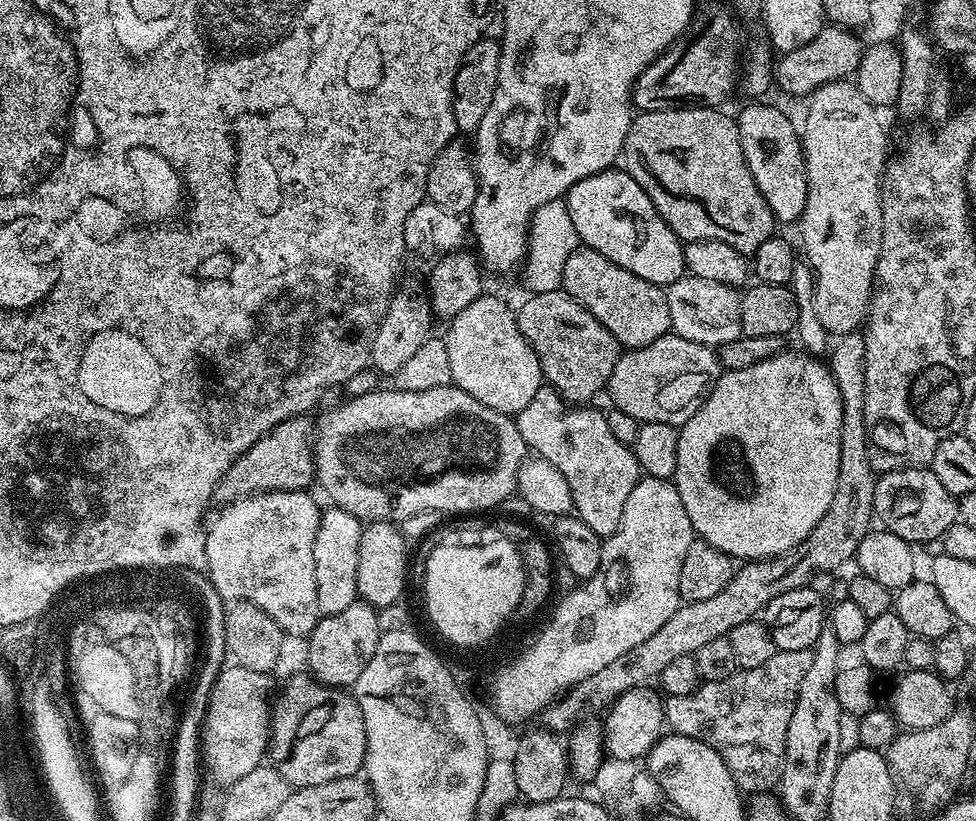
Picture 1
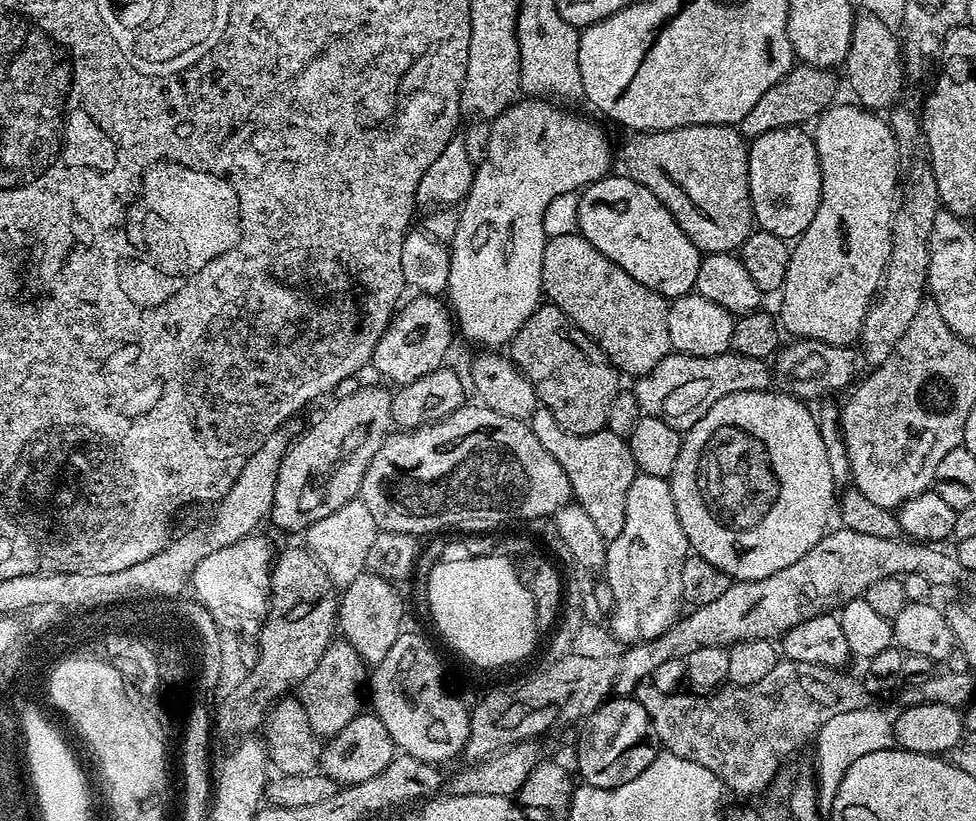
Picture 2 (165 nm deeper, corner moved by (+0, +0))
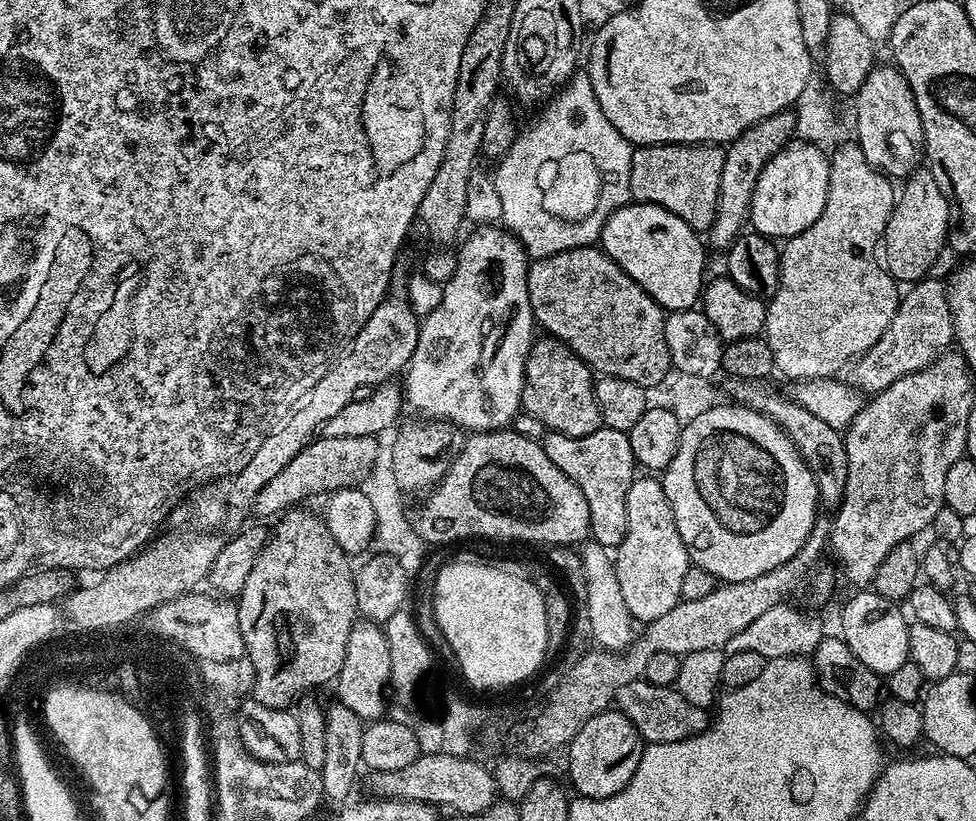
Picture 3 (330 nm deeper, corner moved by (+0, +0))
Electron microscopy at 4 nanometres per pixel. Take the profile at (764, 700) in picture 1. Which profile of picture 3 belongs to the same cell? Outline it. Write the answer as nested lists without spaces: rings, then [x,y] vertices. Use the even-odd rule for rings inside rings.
[[[646,679],[631,680],[626,682],[618,690],[614,701],[615,707],[630,718],[630,722],[638,730],[638,734],[648,744],[665,744],[666,742],[678,742],[699,732],[705,732],[710,723],[707,711],[682,698],[682,694],[675,687],[663,688],[654,686]]]

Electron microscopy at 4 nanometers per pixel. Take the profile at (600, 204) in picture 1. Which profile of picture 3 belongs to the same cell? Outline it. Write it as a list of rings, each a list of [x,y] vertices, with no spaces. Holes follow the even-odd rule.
[[[629,202],[610,214],[599,238],[602,250],[668,312],[696,308],[706,283],[703,239],[682,218],[657,204]]]

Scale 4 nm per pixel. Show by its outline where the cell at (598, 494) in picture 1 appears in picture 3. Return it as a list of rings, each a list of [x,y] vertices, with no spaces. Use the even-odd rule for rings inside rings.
[[[601,426],[594,434],[567,436],[549,431],[543,441],[546,458],[566,474],[586,494],[586,506],[590,506],[590,536],[602,547],[615,550],[628,533],[626,494],[638,475],[634,450],[630,450],[628,433]]]

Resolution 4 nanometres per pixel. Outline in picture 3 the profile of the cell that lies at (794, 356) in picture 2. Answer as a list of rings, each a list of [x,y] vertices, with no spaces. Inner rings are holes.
[[[923,278],[911,285],[900,297],[900,305],[886,326],[886,334],[860,355],[859,361],[850,368],[851,383],[865,394],[875,394],[894,386],[898,378],[914,374],[930,366],[937,358],[949,351],[954,344],[954,322],[948,305],[945,281]]]

